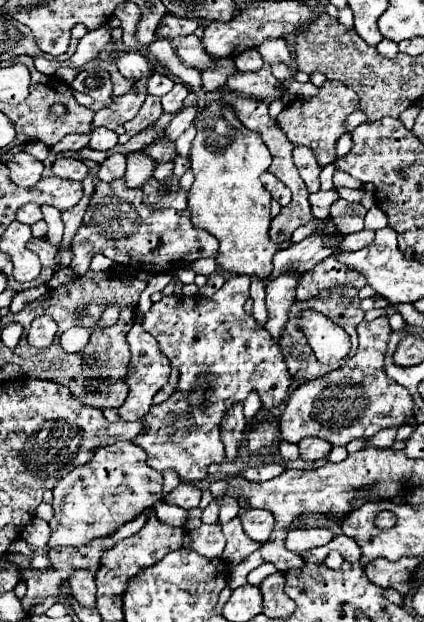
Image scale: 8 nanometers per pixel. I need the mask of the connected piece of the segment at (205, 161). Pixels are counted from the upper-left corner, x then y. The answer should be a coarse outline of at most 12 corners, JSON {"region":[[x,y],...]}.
{"region":[[221,102],[197,116],[193,226],[269,278],[271,154]]}

